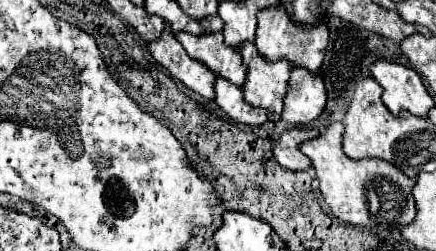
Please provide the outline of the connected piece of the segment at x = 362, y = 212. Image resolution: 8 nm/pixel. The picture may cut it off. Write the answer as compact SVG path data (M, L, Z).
M332 122L324 134L320 134L318 138L314 138L310 142L300 144L300 152L312 160L312 166L316 170L316 178L320 180L320 192L322 192L326 204L330 206L332 214L346 224L370 226L370 228L380 228L380 230L382 228L400 228L400 226L410 224L416 216L416 204L412 198L414 180L404 176L390 162L380 162L378 158L364 158L364 160L348 158L342 150L342 134L344 134L344 124Z

